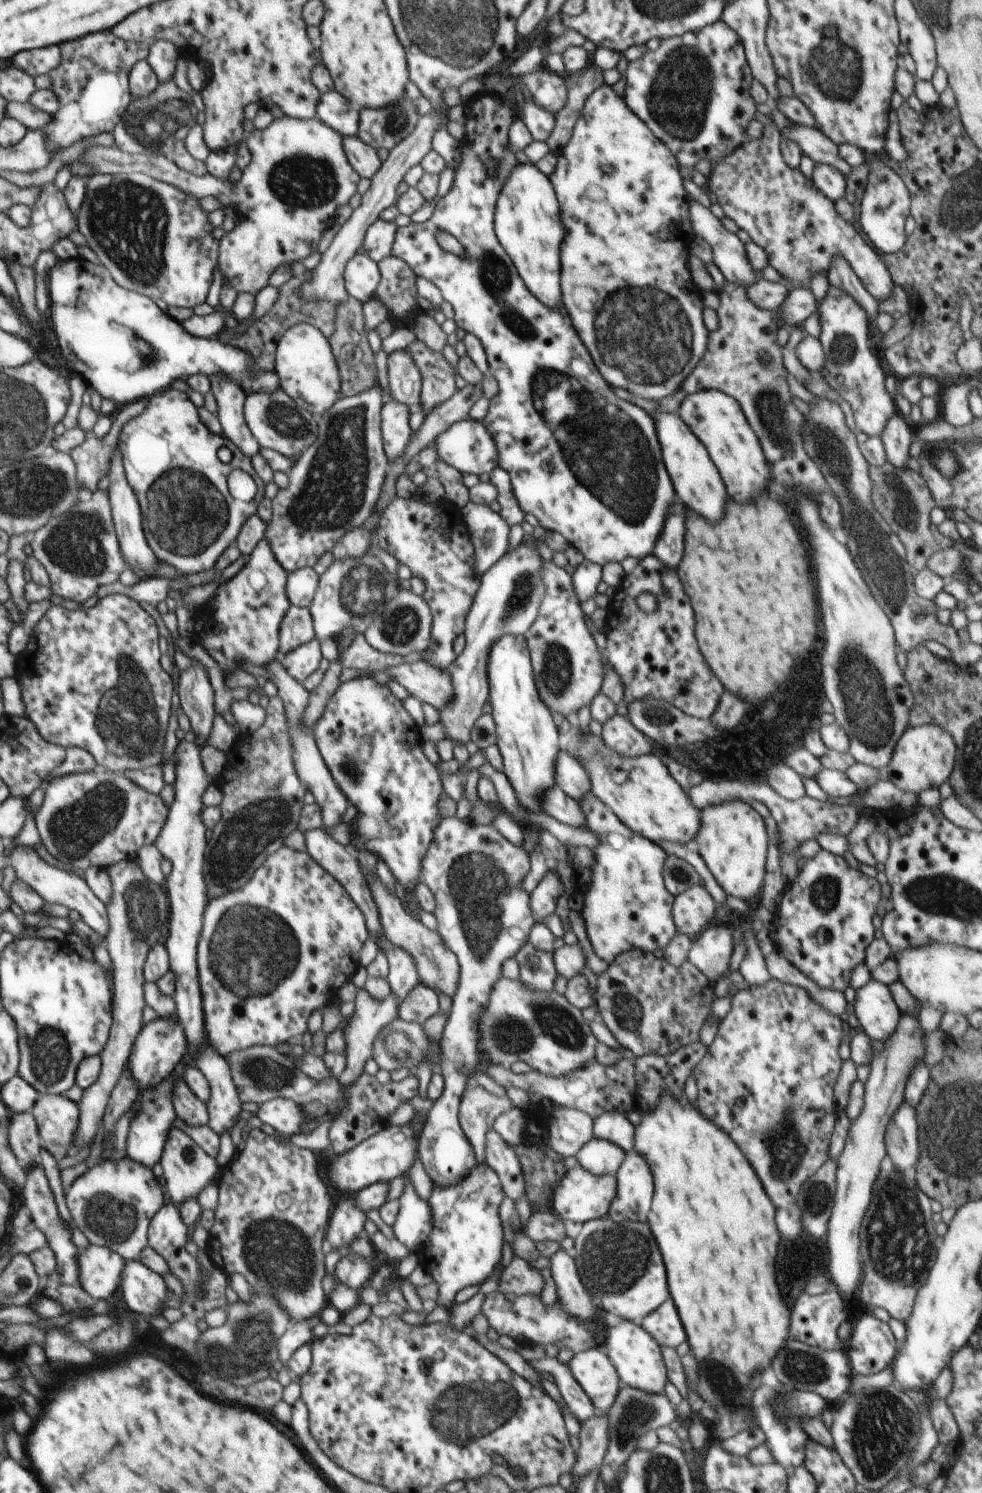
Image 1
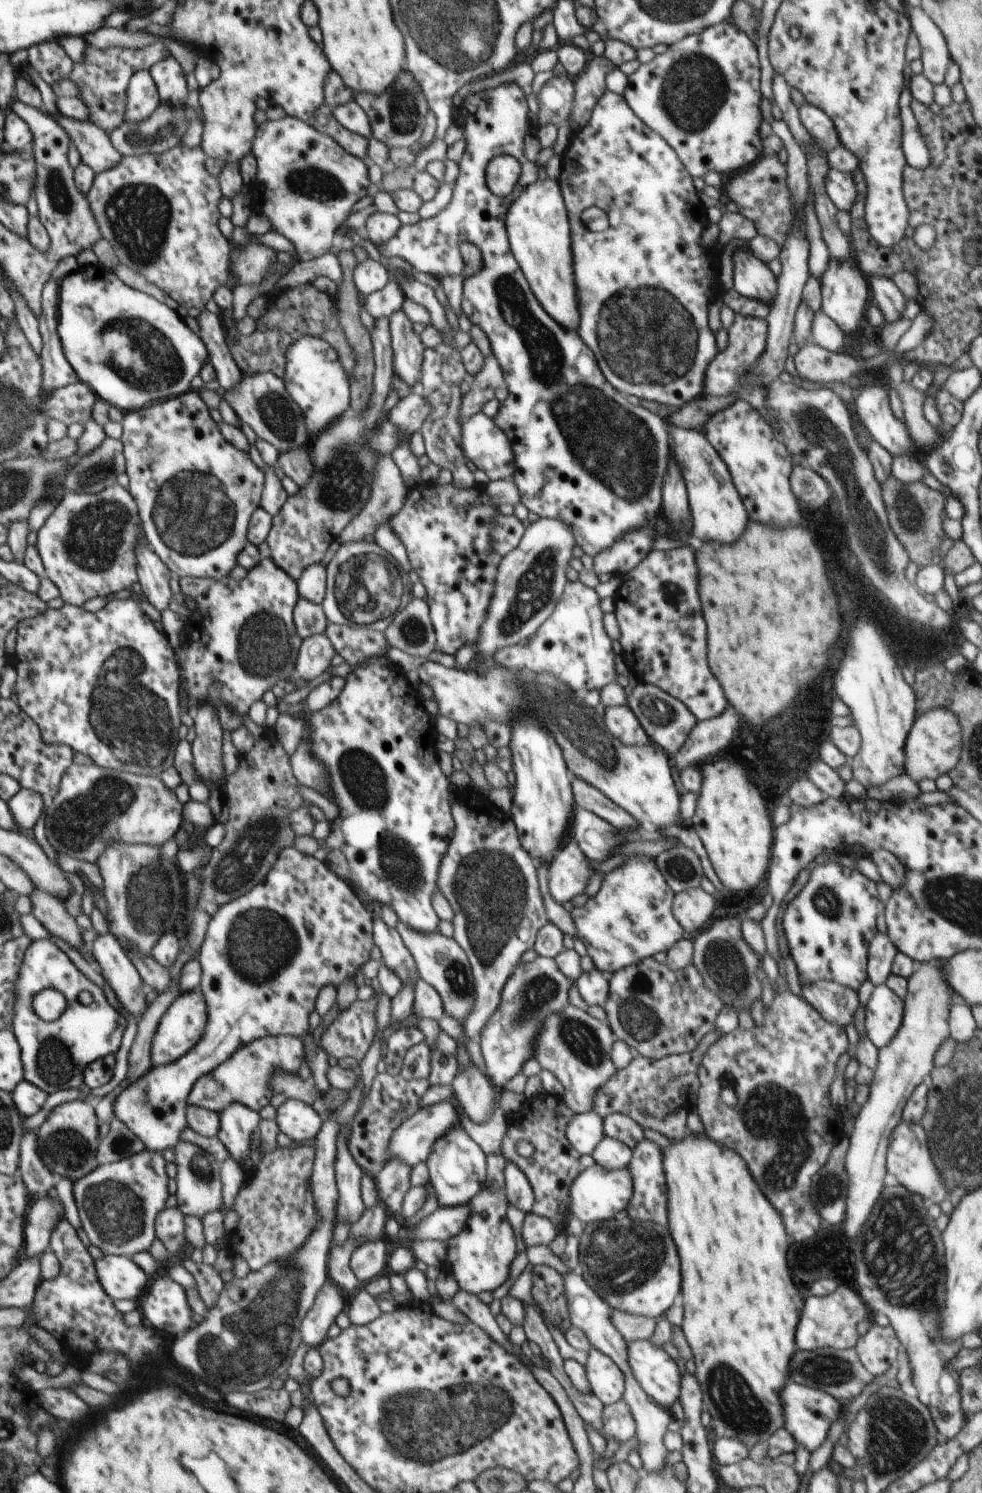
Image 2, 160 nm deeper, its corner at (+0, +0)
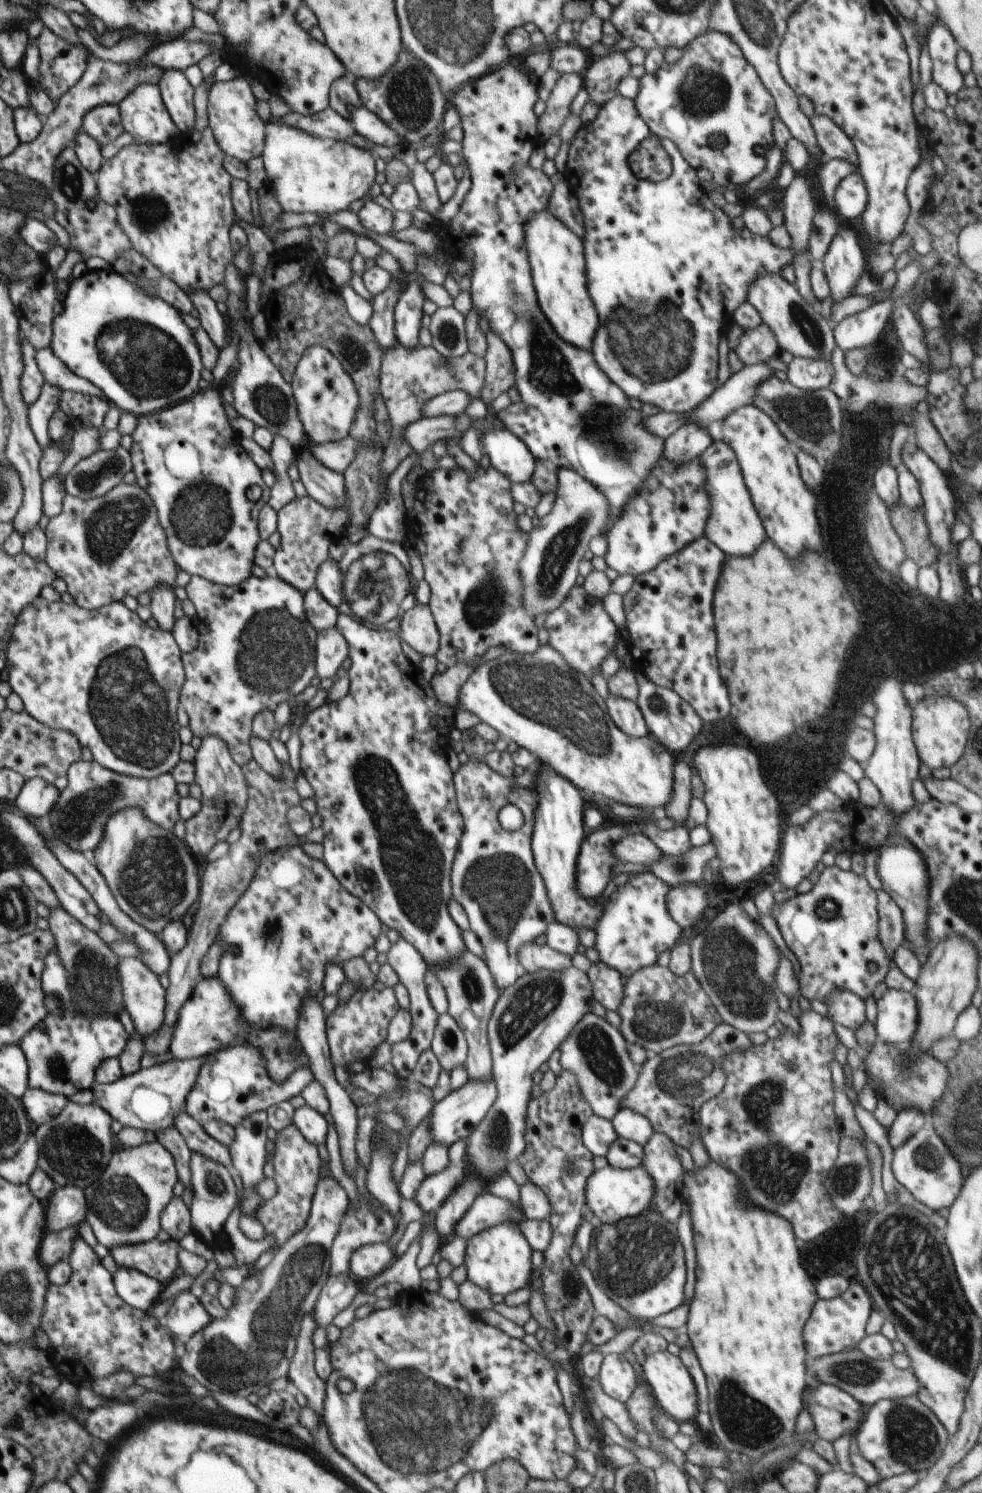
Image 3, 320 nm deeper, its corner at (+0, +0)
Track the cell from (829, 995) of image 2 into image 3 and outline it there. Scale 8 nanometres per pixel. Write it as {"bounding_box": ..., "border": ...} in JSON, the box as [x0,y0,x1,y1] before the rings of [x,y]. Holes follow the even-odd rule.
{"bounding_box":[827,989,866,1030],"border":[[[844,989],[835,990],[827,999],[829,1018],[846,1028],[858,1030],[866,1022],[866,1011],[863,998]]]}

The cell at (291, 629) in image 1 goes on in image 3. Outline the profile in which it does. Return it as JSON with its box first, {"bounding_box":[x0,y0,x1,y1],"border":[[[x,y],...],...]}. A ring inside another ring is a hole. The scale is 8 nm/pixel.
{"bounding_box":[304,587,339,633],"border":[[[312,587],[304,595],[304,598],[304,610],[307,614],[307,620],[313,624],[318,633],[321,630],[336,626],[339,610],[324,598],[316,587]]]}

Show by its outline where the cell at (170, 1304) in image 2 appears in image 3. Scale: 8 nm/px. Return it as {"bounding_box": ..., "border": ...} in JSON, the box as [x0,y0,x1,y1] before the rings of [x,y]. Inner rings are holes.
{"bounding_box":[166,1289,212,1343],"border":[[[187,1289],[179,1292],[173,1306],[168,1310],[166,1324],[186,1343],[191,1336],[205,1329],[212,1319],[201,1300]]]}

